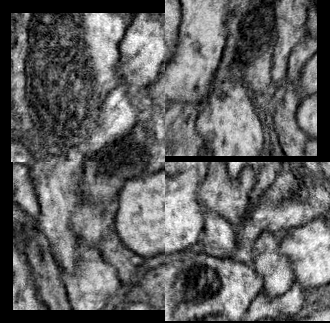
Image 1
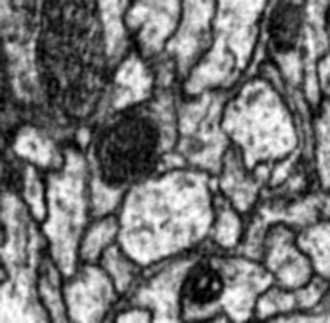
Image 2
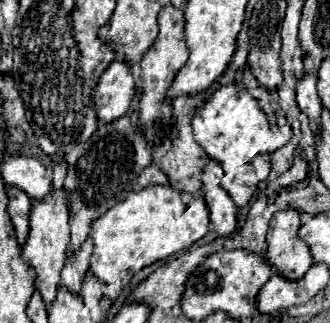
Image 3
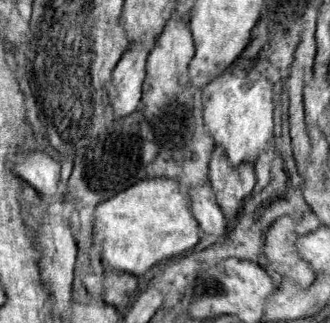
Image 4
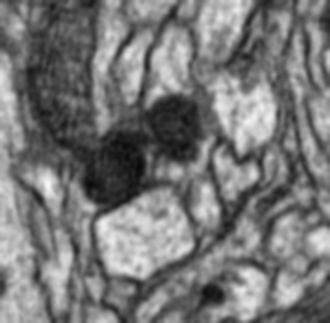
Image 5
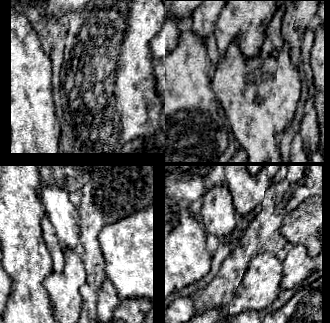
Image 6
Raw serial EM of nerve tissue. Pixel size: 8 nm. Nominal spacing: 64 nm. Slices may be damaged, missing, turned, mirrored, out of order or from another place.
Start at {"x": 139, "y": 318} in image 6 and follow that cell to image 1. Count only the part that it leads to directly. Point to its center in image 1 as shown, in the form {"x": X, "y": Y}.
{"x": 115, "y": 251}

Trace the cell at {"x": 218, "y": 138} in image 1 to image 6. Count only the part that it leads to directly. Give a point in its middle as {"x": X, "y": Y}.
{"x": 261, "y": 115}

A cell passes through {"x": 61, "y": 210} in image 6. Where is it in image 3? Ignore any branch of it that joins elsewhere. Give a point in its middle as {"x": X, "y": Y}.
{"x": 29, "y": 174}

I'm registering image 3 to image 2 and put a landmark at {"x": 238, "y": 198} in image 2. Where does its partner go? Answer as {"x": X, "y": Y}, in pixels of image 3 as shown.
{"x": 237, "y": 194}

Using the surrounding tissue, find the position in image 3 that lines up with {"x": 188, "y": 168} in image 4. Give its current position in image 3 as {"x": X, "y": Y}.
{"x": 181, "y": 175}

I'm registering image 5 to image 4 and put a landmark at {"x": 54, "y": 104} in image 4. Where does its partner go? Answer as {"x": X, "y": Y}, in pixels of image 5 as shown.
{"x": 48, "y": 101}

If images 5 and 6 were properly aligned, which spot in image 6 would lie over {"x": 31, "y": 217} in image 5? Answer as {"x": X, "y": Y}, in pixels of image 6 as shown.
{"x": 37, "y": 229}

